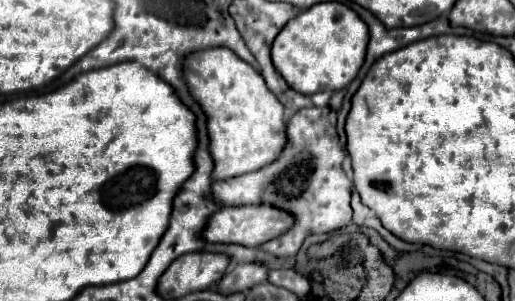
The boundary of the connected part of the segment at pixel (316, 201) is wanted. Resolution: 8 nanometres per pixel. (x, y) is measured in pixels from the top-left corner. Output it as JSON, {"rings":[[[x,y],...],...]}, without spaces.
{"rings":[[[328,106],[302,108],[288,120],[286,132],[288,132],[288,142],[284,146],[284,152],[268,168],[212,184],[214,196],[224,206],[260,202],[260,204],[274,204],[296,216],[296,224],[292,230],[260,246],[274,256],[292,256],[300,250],[302,242],[310,234],[326,234],[332,230],[340,230],[352,222],[352,208],[350,208],[352,180],[342,170],[344,152],[338,146],[336,112]]]}

